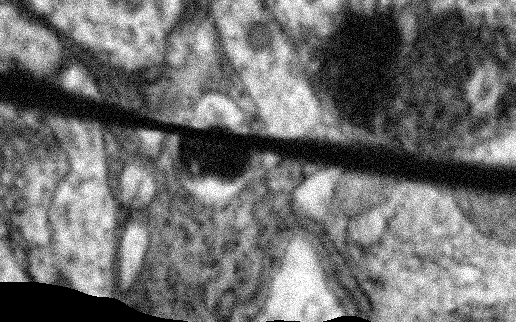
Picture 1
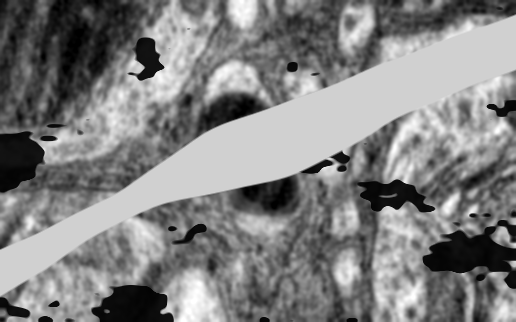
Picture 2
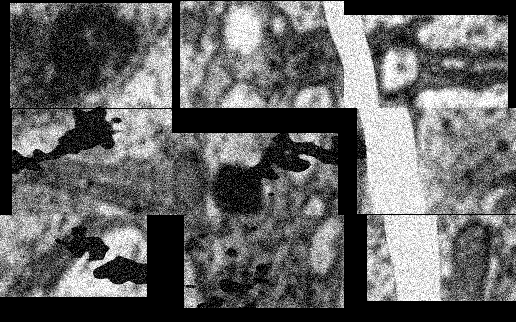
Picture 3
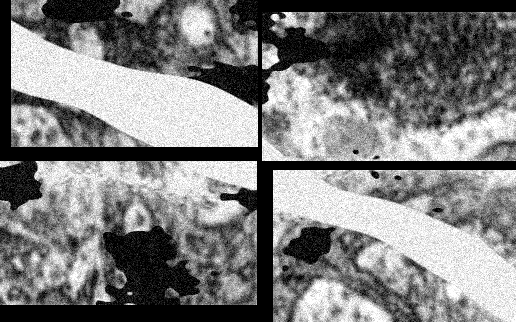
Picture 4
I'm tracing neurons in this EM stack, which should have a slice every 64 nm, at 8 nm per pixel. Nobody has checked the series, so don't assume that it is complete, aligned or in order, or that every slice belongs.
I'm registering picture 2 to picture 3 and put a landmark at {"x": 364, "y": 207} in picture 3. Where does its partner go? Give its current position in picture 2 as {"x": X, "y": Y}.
{"x": 381, "y": 218}

